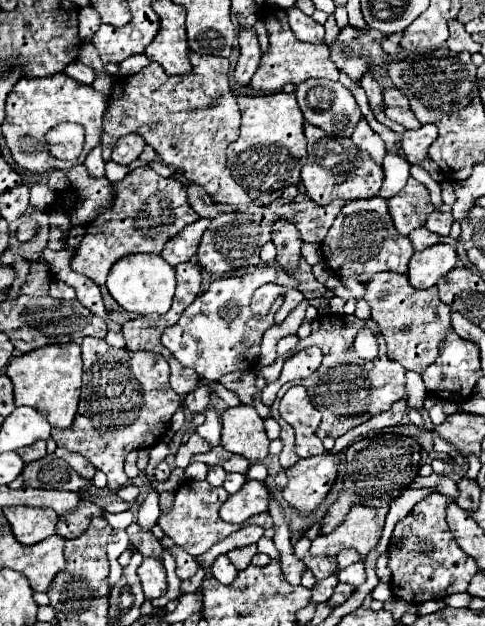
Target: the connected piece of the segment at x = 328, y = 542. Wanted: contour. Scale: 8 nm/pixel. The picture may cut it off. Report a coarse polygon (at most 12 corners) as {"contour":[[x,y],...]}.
{"contour":[[353,505],[345,523],[319,535],[309,553],[355,549],[365,563],[377,547],[387,507]]}

